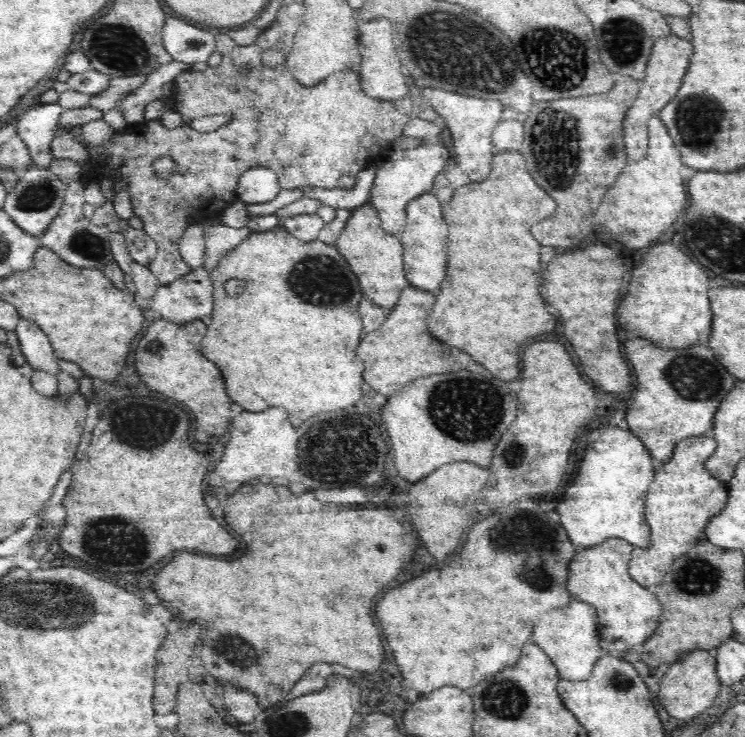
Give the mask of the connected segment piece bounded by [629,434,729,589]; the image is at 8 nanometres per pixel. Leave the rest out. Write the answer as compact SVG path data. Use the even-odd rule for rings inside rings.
M712 435L693 436L678 442L672 458L656 472L656 480L646 496L646 518L652 528L647 548L634 548L629 564L630 577L651 589L665 580L670 566L698 544L700 534L712 516L720 514L727 503L729 484L710 474L705 462L717 450Z

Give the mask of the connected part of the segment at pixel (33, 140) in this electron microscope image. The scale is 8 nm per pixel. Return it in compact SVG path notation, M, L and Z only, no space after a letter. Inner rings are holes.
M38 102L17 120L18 135L27 144L33 164L49 168L55 158L51 142L54 141L56 124L62 111L58 103Z

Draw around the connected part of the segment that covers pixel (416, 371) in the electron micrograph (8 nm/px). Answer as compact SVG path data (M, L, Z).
M409 284L402 289L397 304L387 313L382 326L361 338L357 357L365 364L363 378L378 394L392 396L410 380L432 376L434 372L458 372L468 368L472 360L470 354L428 334L428 314L434 302L436 296L432 292Z

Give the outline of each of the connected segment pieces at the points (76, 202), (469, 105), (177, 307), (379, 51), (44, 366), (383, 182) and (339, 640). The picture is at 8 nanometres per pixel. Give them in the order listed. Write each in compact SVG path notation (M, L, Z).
M80 180L67 184L63 198L63 206L41 235L42 247L49 248L61 256L68 264L78 268L103 269L106 264L114 262L109 239L109 228L99 227L83 212L86 205L84 187Z
M424 88L420 95L426 98L430 106L446 120L447 129L451 133L456 164L468 174L472 182L480 182L490 174L493 166L492 130L502 120L502 104L498 100L478 100L472 96L458 96L454 92L438 90L438 88Z
M200 267L170 284L160 285L151 298L151 308L176 324L196 319L208 320L214 306L213 292L208 271Z
M375 18L371 21L357 19L357 23L360 31L360 50L363 56L359 76L361 77L361 87L365 94L372 99L382 99L394 102L409 97L408 74L405 72L403 64L399 59L397 48L394 46L393 24L386 18Z
M22 316L14 331L19 338L26 364L30 365L33 370L42 370L55 375L59 372L60 369L56 363L58 358L54 356L54 348L40 326L36 326L34 322L28 322Z
M424 144L413 149L404 149L391 153L390 160L376 171L376 176L369 195L369 202L375 206L381 218L381 227L392 236L402 232L407 223L407 206L422 196L430 193L438 173L446 168L450 158L448 146L442 144Z
M254 484L254 486L242 486L240 490L236 490L226 506L226 520L230 526L238 526L236 530L242 536L242 542L246 544L246 528L252 528L252 542L248 542L246 548L246 556L238 558L238 560L218 560L218 558L208 558L208 556L198 556L192 552L184 552L178 554L176 558L172 558L172 562L168 562L160 574L154 580L154 590L158 594L158 598L172 602L172 606L180 608L182 618L184 620L202 620L204 626L208 626L210 638L204 640L204 648L202 654L197 654L197 665L204 671L209 672L220 684L234 685L234 687L243 688L252 694L258 696L259 706L268 708L270 704L276 704L283 700L285 696L292 690L300 676L316 662L328 662L328 664L342 664L348 666L352 670L358 672L374 672L380 668L382 660L384 660L384 646L382 646L382 638L380 638L380 630L374 626L374 618L372 618L372 606L376 596L380 596L380 592L384 592L384 586L388 586L388 582L392 582L402 566L406 562L412 560L414 556L414 546L410 544L410 538L404 532L404 526L400 522L396 522L388 510L384 508L376 508L376 510L348 510L342 504L328 504L328 502L318 502L312 494L302 494L296 496L292 494L286 486L274 486L274 484Z

